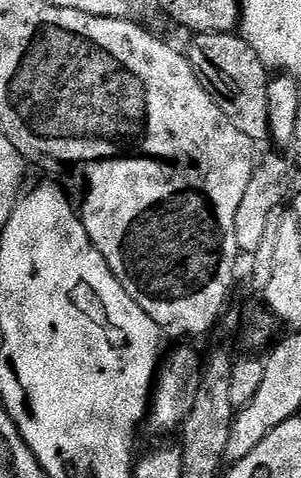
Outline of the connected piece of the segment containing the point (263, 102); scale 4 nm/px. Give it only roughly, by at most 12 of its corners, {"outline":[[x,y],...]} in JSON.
{"outline":[[238,33],[195,34],[188,58],[220,113],[270,139],[268,69]]}

